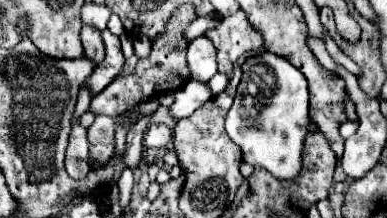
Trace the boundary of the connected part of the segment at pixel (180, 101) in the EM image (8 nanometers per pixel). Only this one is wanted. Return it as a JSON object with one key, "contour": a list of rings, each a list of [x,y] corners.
{"contour":[[[189,80],[183,88],[175,92],[175,102],[171,106],[171,114],[175,118],[191,116],[199,106],[203,106],[207,100],[211,100],[211,88],[209,84],[199,84],[199,80]]]}

